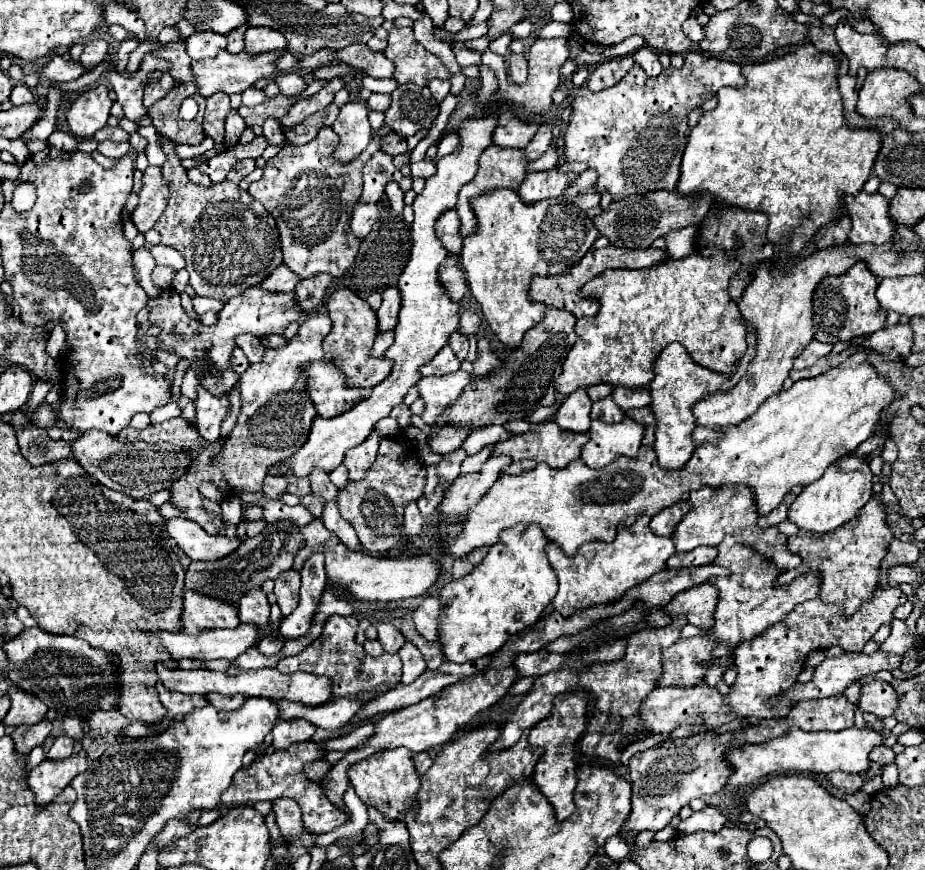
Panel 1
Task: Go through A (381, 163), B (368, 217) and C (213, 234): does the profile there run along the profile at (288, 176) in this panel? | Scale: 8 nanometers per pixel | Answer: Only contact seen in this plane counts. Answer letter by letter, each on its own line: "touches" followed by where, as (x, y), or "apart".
A: touches (362, 174)
B: touches (349, 224)
C: touches (274, 221)

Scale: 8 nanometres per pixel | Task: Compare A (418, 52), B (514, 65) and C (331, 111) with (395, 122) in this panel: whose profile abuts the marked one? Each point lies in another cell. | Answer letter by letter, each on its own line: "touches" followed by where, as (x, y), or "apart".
A: touches (413, 83)
B: apart
C: apart

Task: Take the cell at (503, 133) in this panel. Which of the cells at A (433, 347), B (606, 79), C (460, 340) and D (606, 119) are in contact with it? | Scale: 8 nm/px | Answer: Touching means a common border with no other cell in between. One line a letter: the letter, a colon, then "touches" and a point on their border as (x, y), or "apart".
A: touches (494, 130)
B: apart
C: apart
D: apart

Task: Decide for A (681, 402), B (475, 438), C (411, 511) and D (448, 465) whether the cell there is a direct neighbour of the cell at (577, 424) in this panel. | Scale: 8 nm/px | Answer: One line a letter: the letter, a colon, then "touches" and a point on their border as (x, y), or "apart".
A: apart
B: apart
C: apart
D: apart

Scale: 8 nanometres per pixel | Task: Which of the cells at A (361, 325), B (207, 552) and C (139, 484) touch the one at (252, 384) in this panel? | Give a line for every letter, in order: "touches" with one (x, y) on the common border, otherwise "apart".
A: touches (325, 336)
B: touches (200, 525)
C: touches (184, 468)

